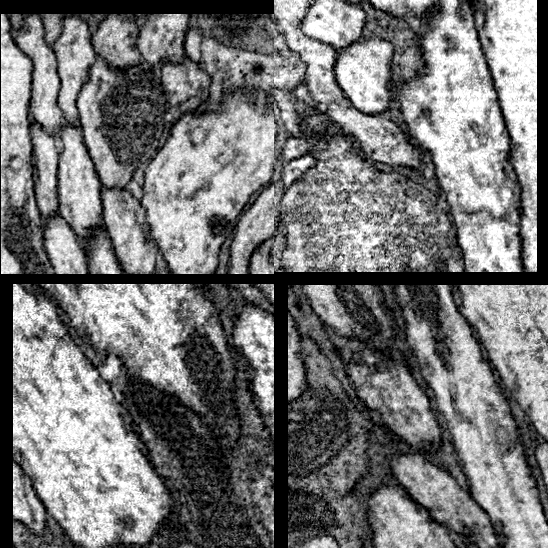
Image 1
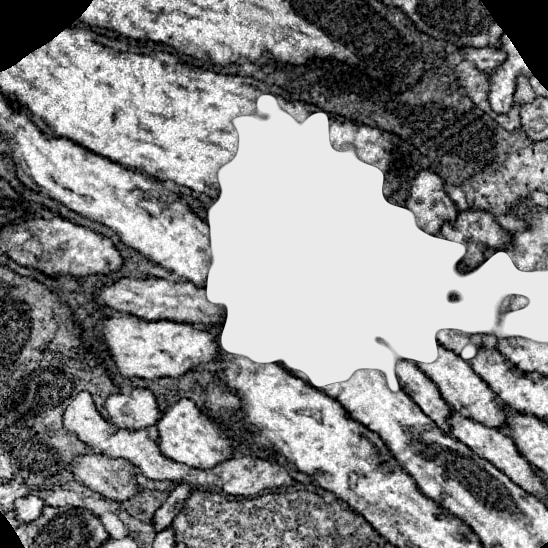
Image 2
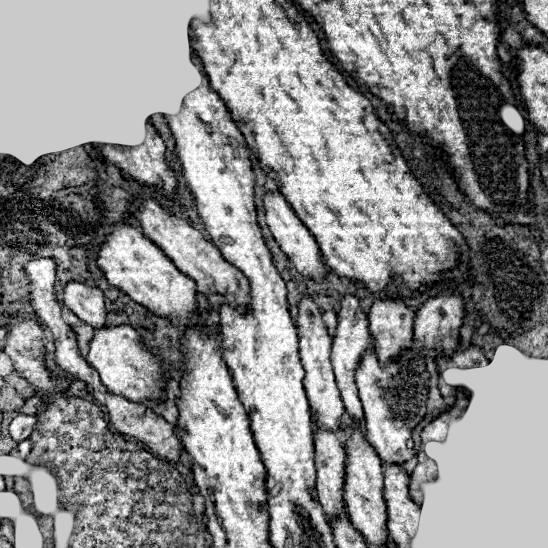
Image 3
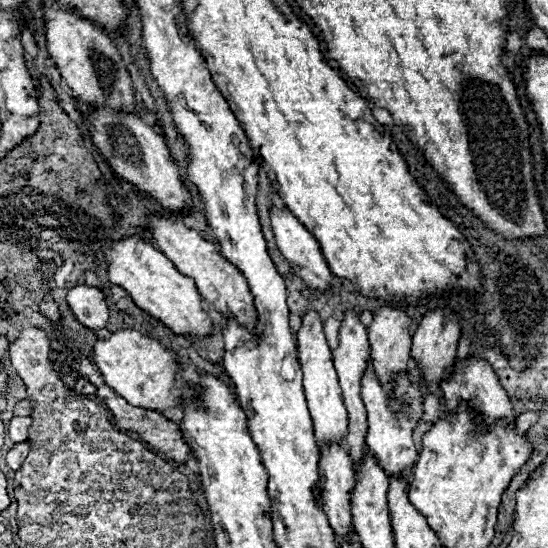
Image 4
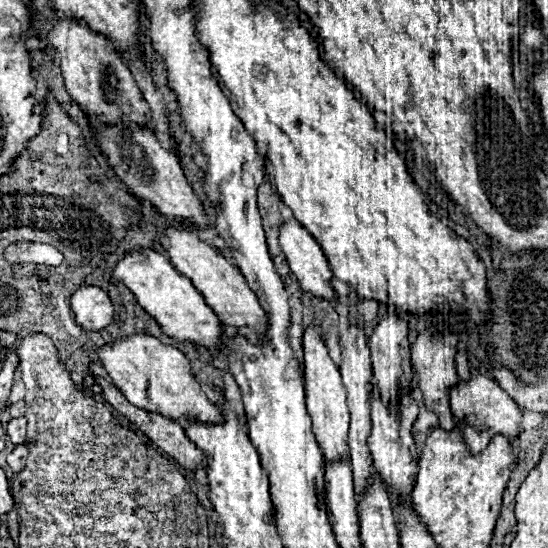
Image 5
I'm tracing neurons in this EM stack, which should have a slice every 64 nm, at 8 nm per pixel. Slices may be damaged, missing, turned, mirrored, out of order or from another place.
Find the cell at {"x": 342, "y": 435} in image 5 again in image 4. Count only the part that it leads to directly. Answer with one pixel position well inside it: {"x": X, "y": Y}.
{"x": 321, "y": 381}

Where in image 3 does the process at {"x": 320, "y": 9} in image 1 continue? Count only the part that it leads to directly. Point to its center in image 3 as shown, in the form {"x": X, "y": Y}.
{"x": 88, "y": 302}

